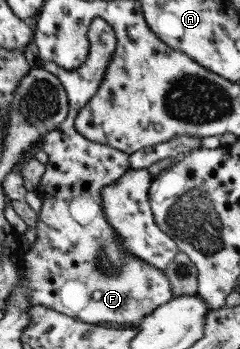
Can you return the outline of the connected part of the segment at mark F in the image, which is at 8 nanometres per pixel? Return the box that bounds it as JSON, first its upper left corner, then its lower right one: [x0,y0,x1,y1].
[20,18,172,327]

